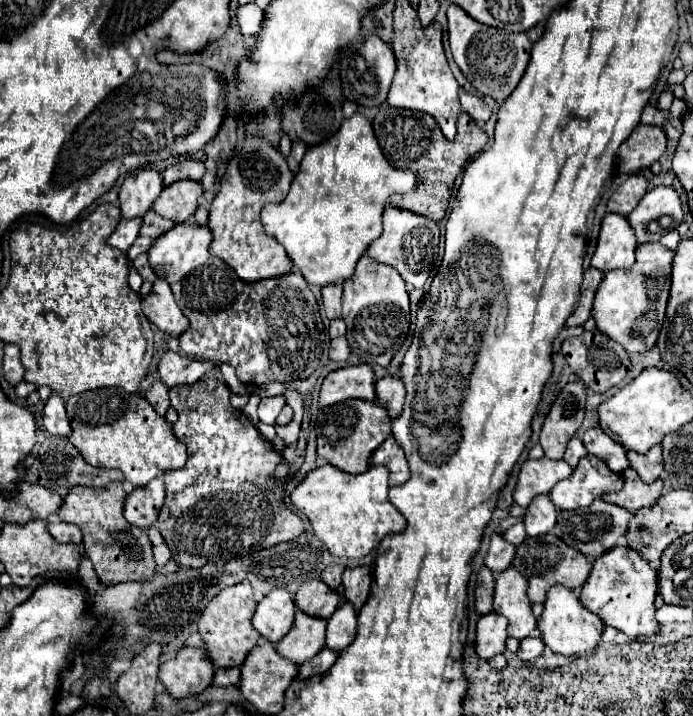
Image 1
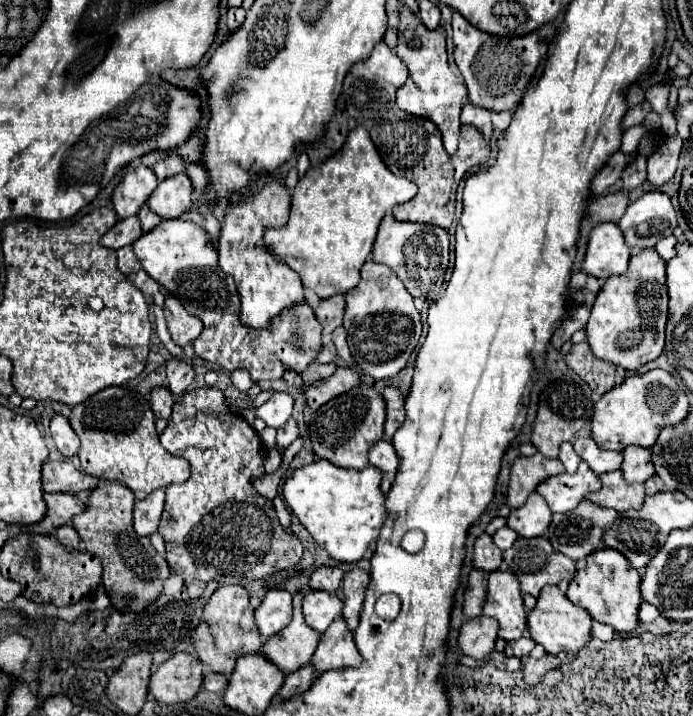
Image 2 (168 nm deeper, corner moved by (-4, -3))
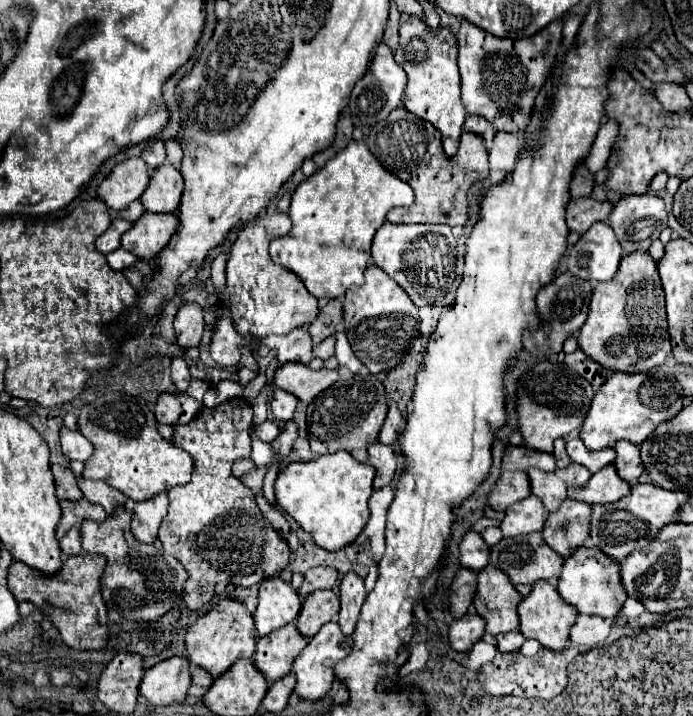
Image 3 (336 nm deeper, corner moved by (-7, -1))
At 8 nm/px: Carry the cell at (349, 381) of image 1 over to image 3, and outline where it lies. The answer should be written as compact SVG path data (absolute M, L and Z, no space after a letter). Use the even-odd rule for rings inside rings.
M287 363L283 367L277 367L273 383L275 387L293 393L303 403L311 403L315 395L323 393L337 379L339 379L339 369L313 371L301 363Z

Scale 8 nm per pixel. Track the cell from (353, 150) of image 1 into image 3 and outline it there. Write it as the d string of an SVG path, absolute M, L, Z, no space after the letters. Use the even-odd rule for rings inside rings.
M349 141L349 145L343 151L339 151L333 159L329 159L323 169L307 177L295 189L289 207L293 229L285 237L277 239L277 243L273 245L273 257L283 267L291 269L305 283L307 291L319 301L343 297L349 287L363 283L363 271L371 261L373 235L385 223L385 215L389 213L389 209L411 203L413 189L409 187L409 183L389 173L379 163L379 159L369 153L365 141Z

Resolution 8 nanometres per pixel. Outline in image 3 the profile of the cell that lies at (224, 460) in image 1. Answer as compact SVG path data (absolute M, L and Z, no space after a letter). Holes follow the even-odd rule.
M233 399L229 403L221 403L217 407L201 407L201 413L185 425L173 425L171 443L193 457L193 477L187 485L175 487L169 491L169 513L159 527L159 539L163 543L163 551L179 559L185 571L189 573L187 583L183 585L183 601L189 609L199 611L205 603L213 597L215 585L219 581L251 587L263 583L279 575L291 563L291 549L287 541L281 537L279 531L263 517L261 509L255 503L255 493L247 491L243 483L233 477L231 467L241 457L251 457L251 439L249 439L249 425L253 419L253 409L245 399Z

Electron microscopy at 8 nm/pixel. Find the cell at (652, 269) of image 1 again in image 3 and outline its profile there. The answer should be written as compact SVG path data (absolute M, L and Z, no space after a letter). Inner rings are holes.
M649 251L625 255L617 275L611 281L595 285L589 315L581 327L579 349L605 369L623 373L645 373L671 355L663 285L657 261Z

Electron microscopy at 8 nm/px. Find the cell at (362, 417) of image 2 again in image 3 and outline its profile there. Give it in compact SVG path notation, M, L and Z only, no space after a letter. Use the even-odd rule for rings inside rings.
M361 371L351 379L339 379L317 395L307 409L307 433L311 451L317 455L347 451L357 461L367 461L367 445L375 443L387 415L387 393L379 377Z

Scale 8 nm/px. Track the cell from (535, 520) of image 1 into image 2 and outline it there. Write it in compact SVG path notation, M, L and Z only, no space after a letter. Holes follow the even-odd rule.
M532 493L520 509L512 509L506 519L506 525L514 529L520 537L536 537L542 535L552 519L552 511L548 509L546 501L540 493Z

